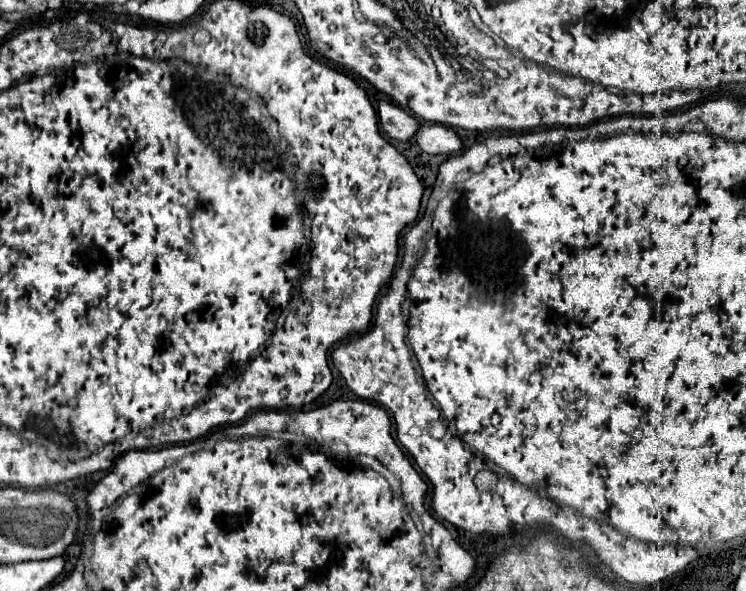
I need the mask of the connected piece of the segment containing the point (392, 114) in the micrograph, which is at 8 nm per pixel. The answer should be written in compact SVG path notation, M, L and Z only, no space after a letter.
M380 101L378 117L384 133L396 141L410 141L418 133L418 121L394 103Z

